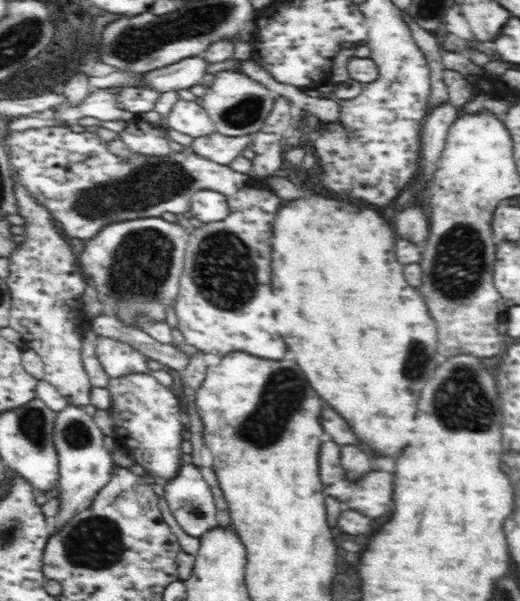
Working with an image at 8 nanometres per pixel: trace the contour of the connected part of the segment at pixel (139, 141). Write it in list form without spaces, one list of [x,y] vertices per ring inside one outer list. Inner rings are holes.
[[[134,118],[117,133],[132,153],[150,156],[166,156],[171,153],[162,128],[145,120]]]

